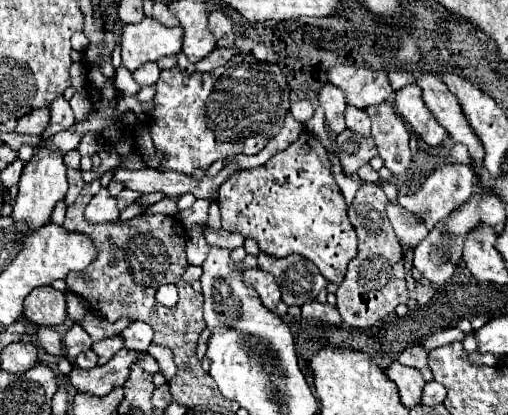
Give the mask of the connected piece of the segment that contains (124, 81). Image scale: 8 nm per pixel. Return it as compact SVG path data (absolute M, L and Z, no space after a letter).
M124 66L116 69L115 86L123 97L130 97L136 95L140 90L140 85L132 77L132 73Z

